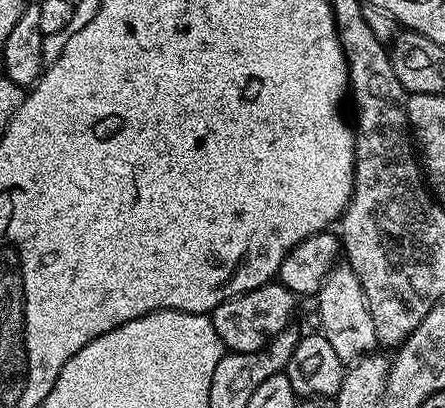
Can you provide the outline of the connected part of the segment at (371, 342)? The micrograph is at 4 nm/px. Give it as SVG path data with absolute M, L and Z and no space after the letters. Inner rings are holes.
M335 265L322 282L316 296L318 302L318 323L320 333L336 349L336 357L343 361L357 361L363 355L371 354L379 346L376 337L376 325L372 321L372 313L368 309L368 301L364 297L364 289L360 285L360 277L349 265Z

